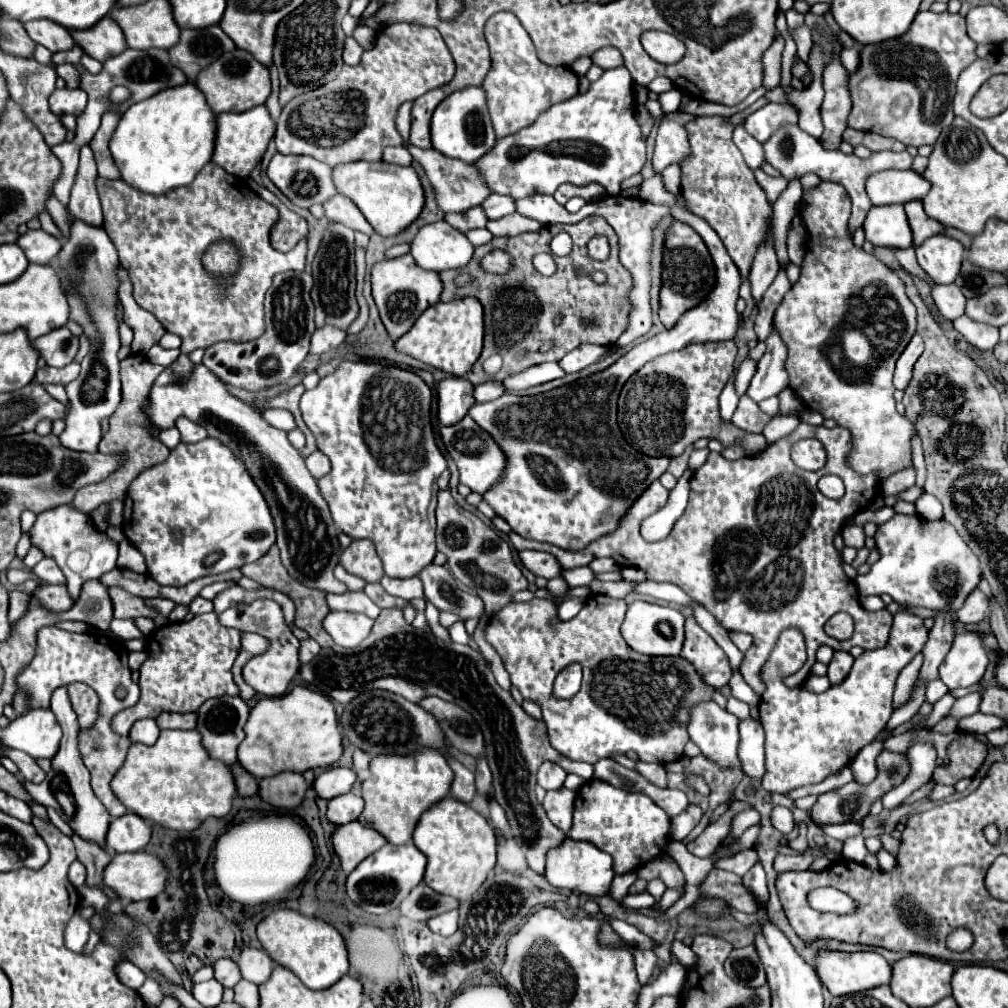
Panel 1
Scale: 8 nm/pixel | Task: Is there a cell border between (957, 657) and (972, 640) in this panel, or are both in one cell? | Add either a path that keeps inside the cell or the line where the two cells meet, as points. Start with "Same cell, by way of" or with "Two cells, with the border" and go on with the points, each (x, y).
Same cell, by way of (963, 659)

